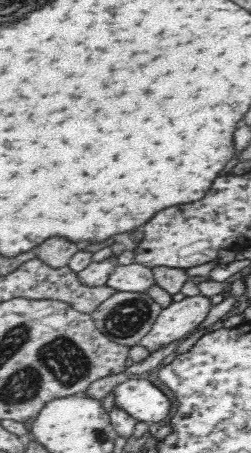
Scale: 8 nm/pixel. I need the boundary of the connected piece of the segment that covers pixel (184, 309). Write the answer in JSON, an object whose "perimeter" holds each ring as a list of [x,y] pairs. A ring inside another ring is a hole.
{"perimeter":[[[202,295],[186,297],[179,303],[172,302],[158,314],[150,333],[142,337],[137,345],[143,345],[149,353],[164,349],[197,329],[212,307],[211,299]]]}

